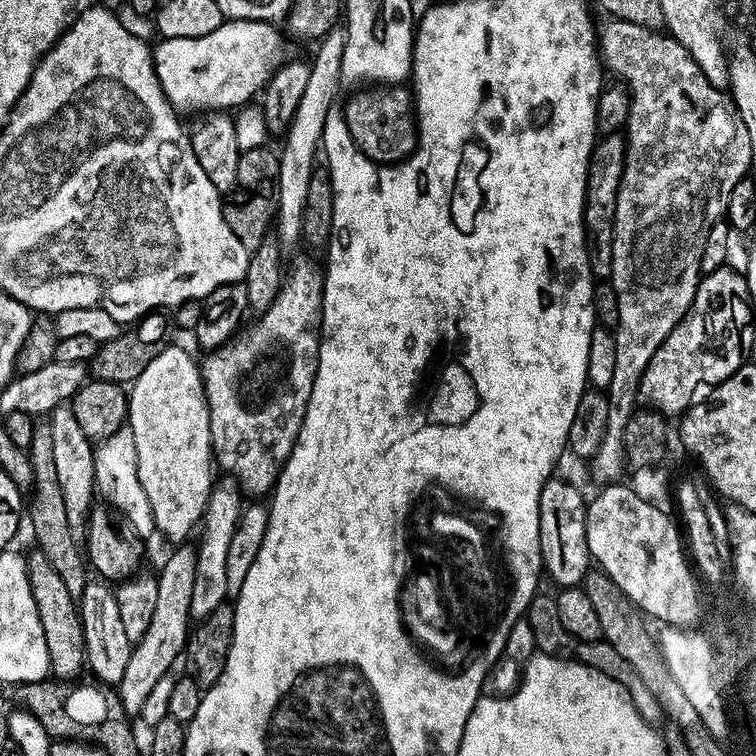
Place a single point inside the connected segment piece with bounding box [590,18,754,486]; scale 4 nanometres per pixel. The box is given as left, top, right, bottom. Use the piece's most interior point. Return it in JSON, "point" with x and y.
{"point":[686,148]}

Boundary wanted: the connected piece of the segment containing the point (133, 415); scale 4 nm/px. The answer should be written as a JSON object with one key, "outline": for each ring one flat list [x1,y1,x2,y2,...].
{"outline":[[161,347,159,354,150,362,150,366,146,366,146,370,142,370,140,377,130,385,128,392,128,419,127,427,132,429,134,434,134,446,136,447,136,457,138,458,138,482,142,482,142,490,146,490,146,498,150,498,150,510,154,514,154,522,156,523,156,532,164,535,168,540,176,540,172,542,184,542,189,539,188,535,192,531,197,531,198,525,201,523,204,512,207,509,207,502,214,489,214,457,212,454,212,435,210,434,210,414,208,413,208,401,204,399,204,382,200,378,200,369,197,361,192,361,192,356,188,352,183,352,180,348]]}

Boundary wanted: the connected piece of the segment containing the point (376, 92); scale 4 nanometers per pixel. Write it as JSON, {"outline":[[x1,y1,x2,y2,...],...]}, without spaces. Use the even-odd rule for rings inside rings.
{"outline":[[372,86,369,92,353,91,352,97,342,104,345,124,349,128,352,142,360,147,360,152,366,154,376,164,398,164,408,159,416,150,418,139,418,121,416,118,416,105,414,97,407,87]]}

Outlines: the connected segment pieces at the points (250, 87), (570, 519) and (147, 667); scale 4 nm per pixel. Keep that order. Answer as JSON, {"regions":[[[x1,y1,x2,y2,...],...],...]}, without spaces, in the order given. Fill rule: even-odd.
{"regions":[[[231,18,225,19,224,23,218,25,214,30,210,30,210,34,202,34,198,38,164,38,159,42,160,45,155,45,154,59,156,61,156,77,164,91,164,97,167,98,168,103,176,109,177,113,185,114,184,112,200,112,203,108,206,110,232,110,239,104,244,104,252,95,255,94,259,88,263,89,270,79,270,73,273,73,285,59,284,56,284,36,285,33,279,32,275,23,266,20,234,20]],[[553,478,544,483,540,495,540,563,543,571,560,588,583,585,590,571,586,542,586,496,568,480],[589,564,589,565,588,565]],[[188,542,173,548,176,549,169,554,168,561,161,566,156,576,158,602,150,627,140,640,135,641,130,662,126,662,126,674,122,674,122,682,118,686,122,706,132,718,141,715,146,698,158,680,173,671,171,668,175,666,179,656,181,659,190,635,190,596,194,583,197,549]]]}

